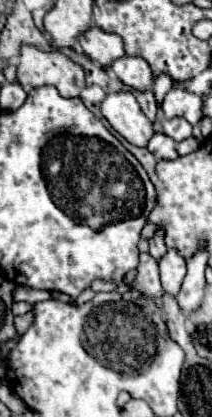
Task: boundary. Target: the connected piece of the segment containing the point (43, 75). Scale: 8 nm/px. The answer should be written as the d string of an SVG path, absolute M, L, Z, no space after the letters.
M23 45L21 63L17 67L17 81L23 89L53 85L63 97L79 97L85 87L85 71L59 51L39 51Z

